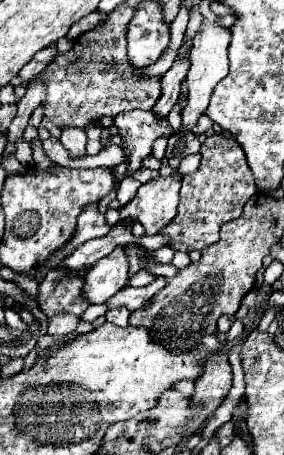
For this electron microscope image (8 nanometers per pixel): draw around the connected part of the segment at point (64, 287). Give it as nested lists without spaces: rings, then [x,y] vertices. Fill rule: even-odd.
[[[58,267],[44,275],[38,283],[38,305],[46,317],[54,317],[58,313],[74,313],[82,315],[86,311],[86,301],[78,297],[82,289],[82,277],[78,273],[68,273]]]

